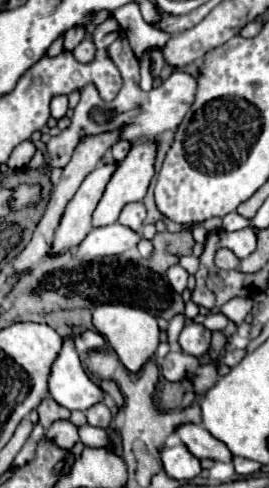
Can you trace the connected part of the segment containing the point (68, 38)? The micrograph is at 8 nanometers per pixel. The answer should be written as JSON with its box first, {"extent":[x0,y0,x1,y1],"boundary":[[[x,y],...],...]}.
{"extent":[65,26,85,50],"boundary":[[[75,26],[65,32],[65,50],[73,50],[85,38],[85,26]]]}

